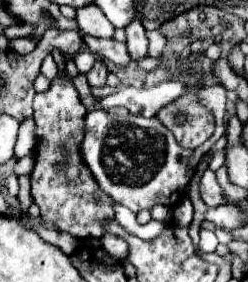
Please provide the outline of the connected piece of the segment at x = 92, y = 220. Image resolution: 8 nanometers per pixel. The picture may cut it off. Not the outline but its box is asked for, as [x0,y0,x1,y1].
[31,75,113,239]

